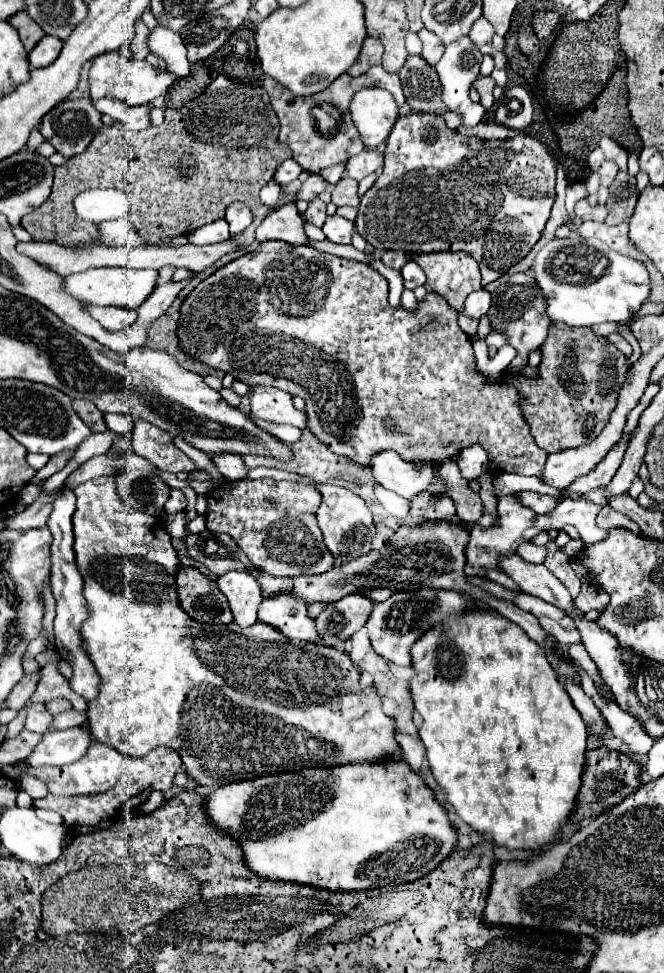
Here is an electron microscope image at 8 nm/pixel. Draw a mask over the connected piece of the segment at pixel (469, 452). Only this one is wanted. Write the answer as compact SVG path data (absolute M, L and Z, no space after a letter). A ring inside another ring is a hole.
M474 444L474 446L468 446L464 450L464 454L460 454L456 458L460 470L462 470L462 476L466 480L474 480L476 476L480 476L482 472L488 470L488 454L484 454L484 448L482 444Z

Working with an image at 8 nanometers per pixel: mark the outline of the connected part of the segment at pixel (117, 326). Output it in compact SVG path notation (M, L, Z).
M88 304L88 312L108 330L122 330L126 326L132 326L136 322L136 312L128 310L128 308L120 308L120 306L90 306Z

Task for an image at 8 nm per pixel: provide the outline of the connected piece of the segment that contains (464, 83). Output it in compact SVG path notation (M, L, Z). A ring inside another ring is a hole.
M460 38L452 44L446 46L444 56L440 58L440 62L436 64L436 72L442 84L442 102L446 104L446 108L454 114L458 114L462 118L462 126L476 126L482 122L484 118L484 108L481 103L474 103L470 100L470 88L472 82L480 76L480 62L482 62L482 54L480 50L472 44L470 38Z

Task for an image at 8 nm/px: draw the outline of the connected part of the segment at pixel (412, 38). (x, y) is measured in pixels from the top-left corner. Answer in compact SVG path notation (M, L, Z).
M408 31L406 35L406 48L411 55L420 55L422 51L422 44L417 33Z

